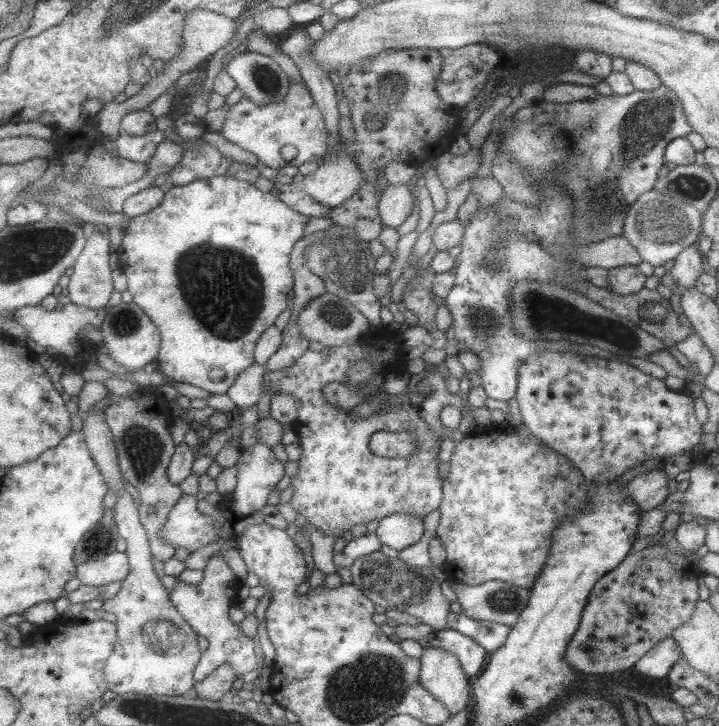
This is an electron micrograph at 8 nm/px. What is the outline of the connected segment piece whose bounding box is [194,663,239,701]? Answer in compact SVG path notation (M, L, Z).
M232 663L223 664L208 679L199 682L194 691L205 699L222 700L234 688L238 674L239 670Z

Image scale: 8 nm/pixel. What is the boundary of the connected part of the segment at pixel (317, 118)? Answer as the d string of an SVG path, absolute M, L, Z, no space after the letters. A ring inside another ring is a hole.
M293 82L289 95L283 101L277 103L263 105L245 95L239 103L232 106L225 105L223 108L228 110L227 119L222 130L223 136L243 149L254 153L261 162L272 168L279 170L288 168L288 166L304 166L308 162L320 162L326 156L326 148L330 148L330 142L328 142L331 134L329 126L326 125L326 118L322 114L321 106L317 103L311 88L306 82ZM288 144L299 149L298 158L292 161L288 161L282 156L282 150Z

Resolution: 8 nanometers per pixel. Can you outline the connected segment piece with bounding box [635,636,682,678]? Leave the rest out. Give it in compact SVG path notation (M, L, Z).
M670 636L655 644L646 654L642 655L636 661L635 667L644 676L664 678L680 655L682 654L678 643Z

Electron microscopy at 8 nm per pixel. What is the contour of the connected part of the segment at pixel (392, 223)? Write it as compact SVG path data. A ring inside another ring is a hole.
M388 185L381 194L379 207L384 225L397 229L412 214L414 208L414 199L408 185Z

